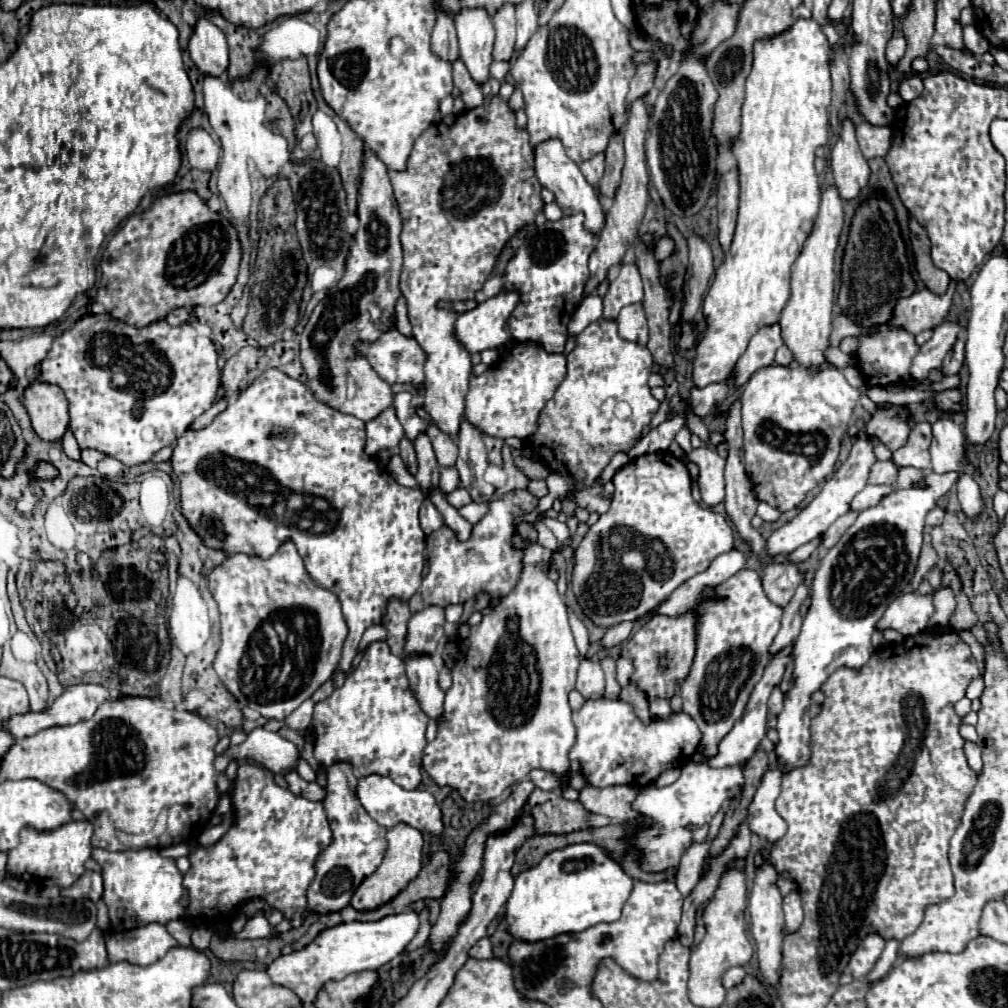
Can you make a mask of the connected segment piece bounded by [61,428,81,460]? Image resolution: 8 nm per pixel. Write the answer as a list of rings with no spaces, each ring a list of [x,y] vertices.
[[[67,428],[67,432],[63,434],[63,440],[61,440],[61,446],[63,446],[63,450],[65,450],[65,454],[69,456],[69,458],[73,458],[73,460],[79,460],[79,446],[77,446],[77,442],[75,442],[75,436],[73,436],[73,432]]]

